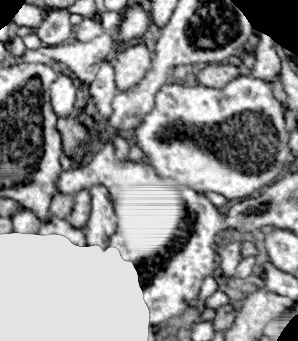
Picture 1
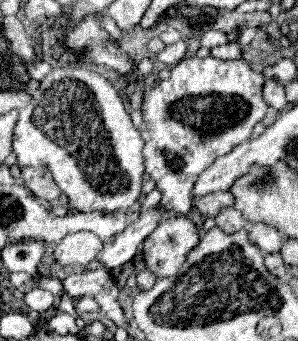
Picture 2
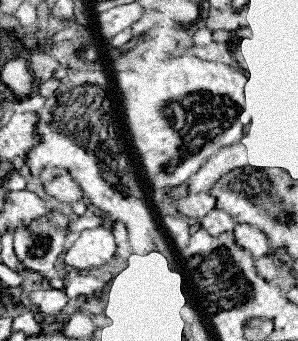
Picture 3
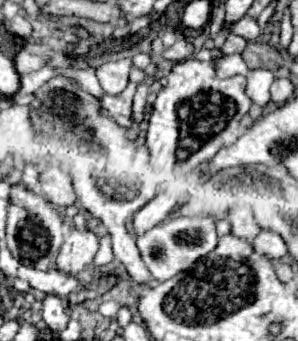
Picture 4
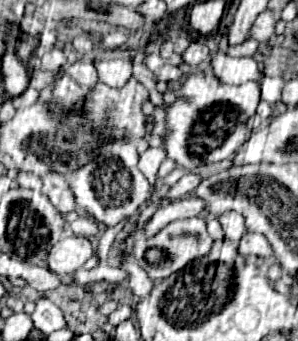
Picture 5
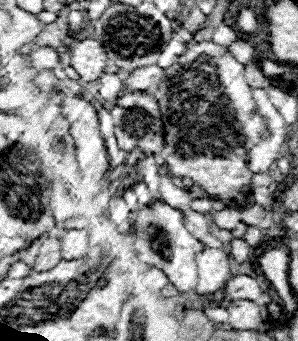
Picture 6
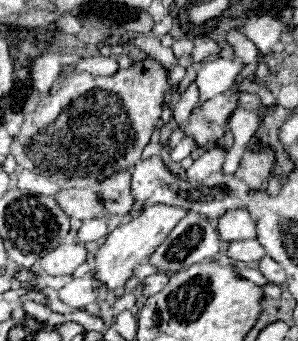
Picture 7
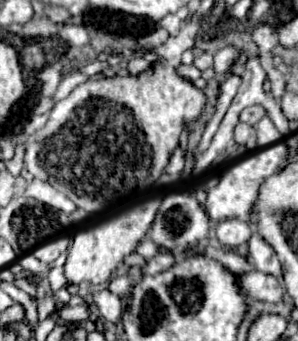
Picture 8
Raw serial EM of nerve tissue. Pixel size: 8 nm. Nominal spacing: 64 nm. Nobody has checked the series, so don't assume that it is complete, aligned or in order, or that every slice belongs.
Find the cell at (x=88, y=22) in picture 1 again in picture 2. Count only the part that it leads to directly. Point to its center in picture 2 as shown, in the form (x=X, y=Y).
(x=85, y=304)

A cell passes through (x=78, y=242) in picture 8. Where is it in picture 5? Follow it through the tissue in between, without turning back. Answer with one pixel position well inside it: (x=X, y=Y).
(x=191, y=206)

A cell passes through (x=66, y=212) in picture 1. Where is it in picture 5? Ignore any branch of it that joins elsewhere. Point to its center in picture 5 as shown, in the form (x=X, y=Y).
(x=234, y=225)

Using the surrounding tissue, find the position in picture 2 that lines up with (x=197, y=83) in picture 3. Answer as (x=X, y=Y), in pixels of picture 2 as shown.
(x=208, y=86)

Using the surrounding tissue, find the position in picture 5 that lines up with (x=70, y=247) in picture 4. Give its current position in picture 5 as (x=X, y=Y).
(x=64, y=248)

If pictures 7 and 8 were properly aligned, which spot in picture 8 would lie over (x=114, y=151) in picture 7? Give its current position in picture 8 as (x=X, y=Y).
(x=123, y=169)

